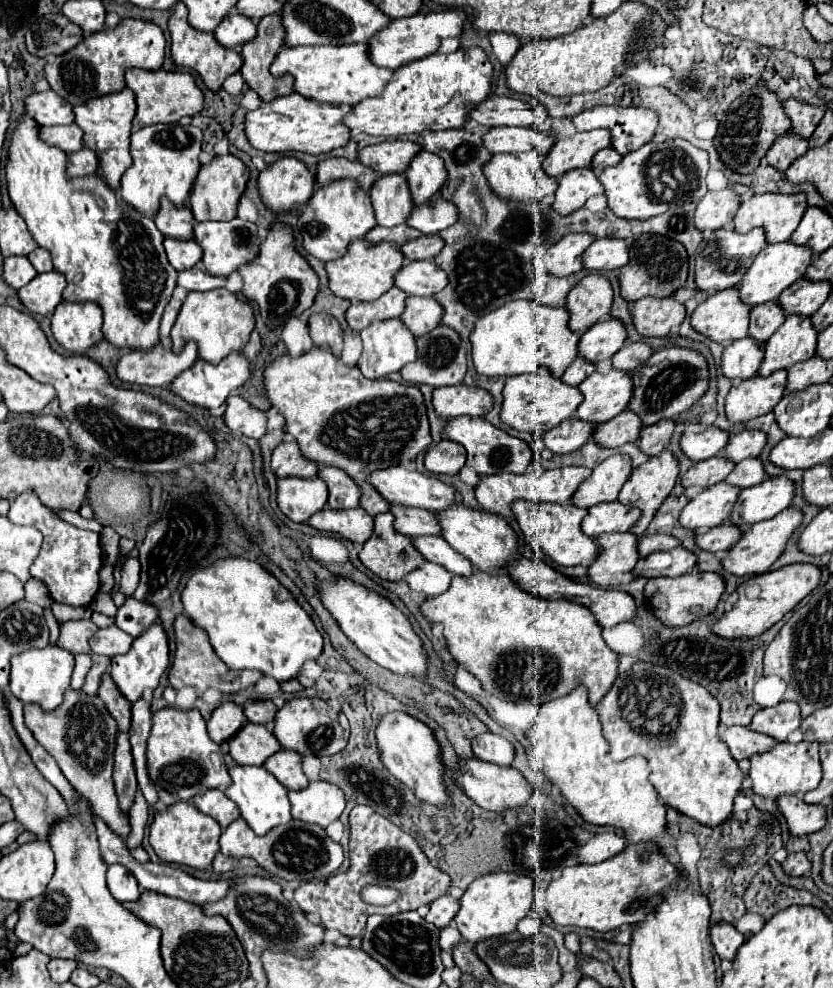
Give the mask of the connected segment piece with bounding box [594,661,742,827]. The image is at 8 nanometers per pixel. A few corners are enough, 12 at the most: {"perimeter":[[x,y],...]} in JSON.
{"perimeter":[[634,661],[594,707],[614,761],[714,827],[742,771],[718,699]]}

